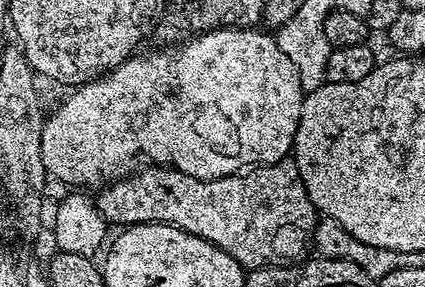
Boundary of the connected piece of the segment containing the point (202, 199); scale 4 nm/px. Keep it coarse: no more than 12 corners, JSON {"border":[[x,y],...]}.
{"border":[[293,158],[218,180],[115,179],[117,226],[170,224],[246,270],[301,261],[320,219]]}

